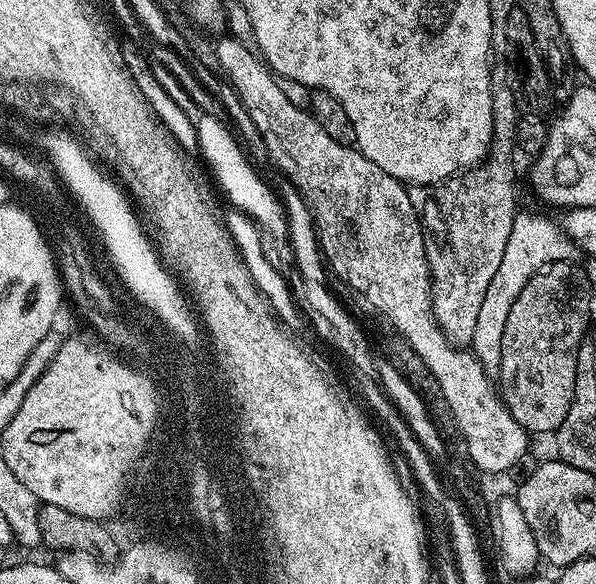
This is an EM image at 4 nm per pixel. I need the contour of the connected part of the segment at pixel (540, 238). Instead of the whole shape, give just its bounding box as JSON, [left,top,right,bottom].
[469,212,577,377]

